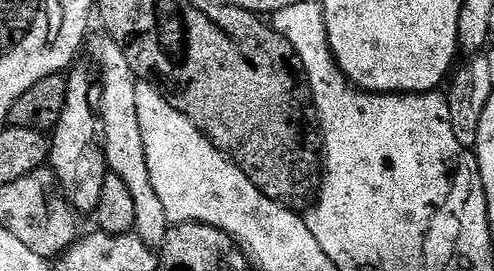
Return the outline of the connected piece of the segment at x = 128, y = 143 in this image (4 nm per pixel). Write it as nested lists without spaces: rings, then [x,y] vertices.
[[[100,36],[93,42],[93,54],[101,65],[99,74],[99,94],[101,90],[101,110],[99,108],[99,122],[103,127],[103,153],[108,169],[123,184],[127,184],[132,199],[135,200],[135,233],[138,238],[151,248],[160,248],[170,228],[167,214],[163,212],[163,204],[155,193],[151,184],[151,172],[147,172],[147,156],[143,148],[143,132],[139,132],[139,112],[135,108],[135,92],[138,77],[133,73],[127,56],[115,44],[115,40],[108,36]]]

